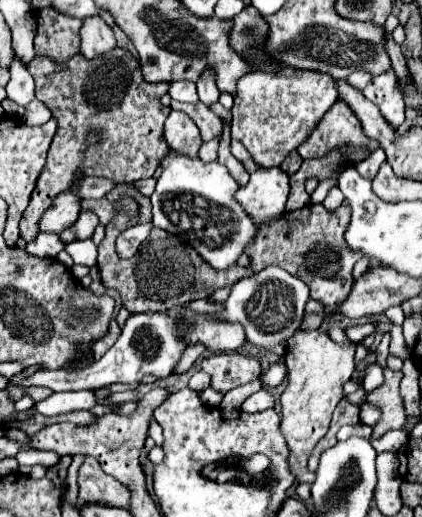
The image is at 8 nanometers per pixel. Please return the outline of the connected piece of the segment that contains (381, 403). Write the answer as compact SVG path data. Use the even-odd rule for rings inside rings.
M385 369L385 383L377 391L371 393L371 403L381 411L377 425L373 427L373 437L379 439L391 429L401 429L405 423L403 399L399 395L399 383L403 379L401 371Z

